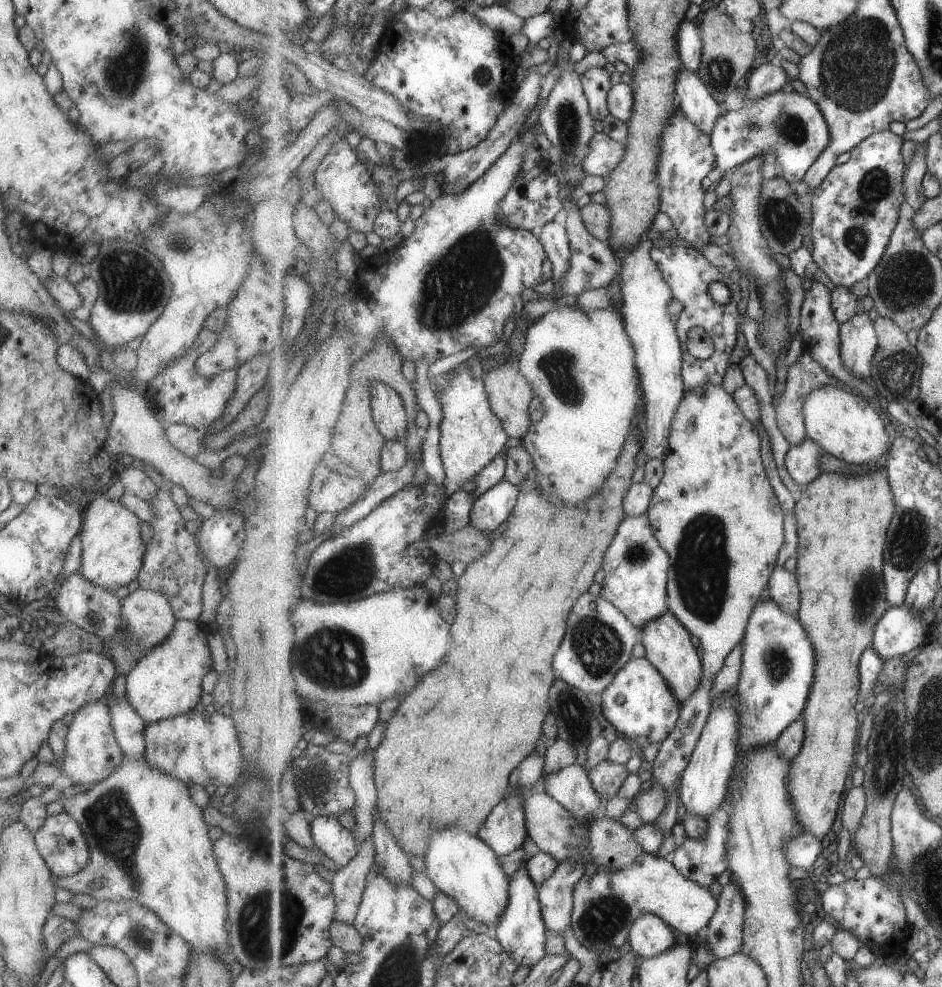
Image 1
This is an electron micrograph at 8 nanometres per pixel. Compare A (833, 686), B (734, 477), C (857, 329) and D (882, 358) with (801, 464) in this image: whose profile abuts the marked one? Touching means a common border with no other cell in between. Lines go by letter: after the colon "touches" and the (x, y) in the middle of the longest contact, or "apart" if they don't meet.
A: touches (813, 480)
B: apart
C: apart
D: apart

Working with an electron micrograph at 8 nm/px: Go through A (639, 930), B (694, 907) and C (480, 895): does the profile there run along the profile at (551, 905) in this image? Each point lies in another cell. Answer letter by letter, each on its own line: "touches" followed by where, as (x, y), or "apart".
A: apart
B: touches (573, 898)
C: apart

